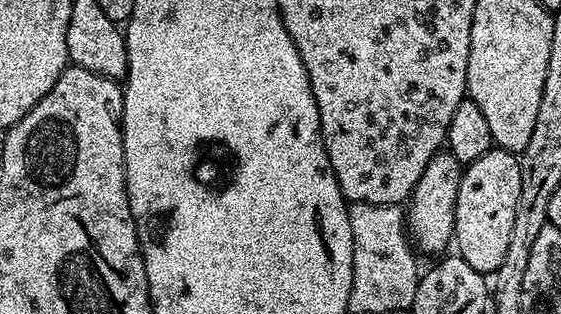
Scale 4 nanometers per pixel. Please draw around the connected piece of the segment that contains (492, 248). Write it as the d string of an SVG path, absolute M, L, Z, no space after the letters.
M497 148L489 150L480 160L469 163L463 169L462 179L458 185L456 196L456 212L454 213L453 245L458 245L457 257L462 258L476 272L487 276L493 275L500 268L504 256L508 253L508 240L512 237L512 220L516 220L516 200L520 200L520 164L519 155L509 154Z

